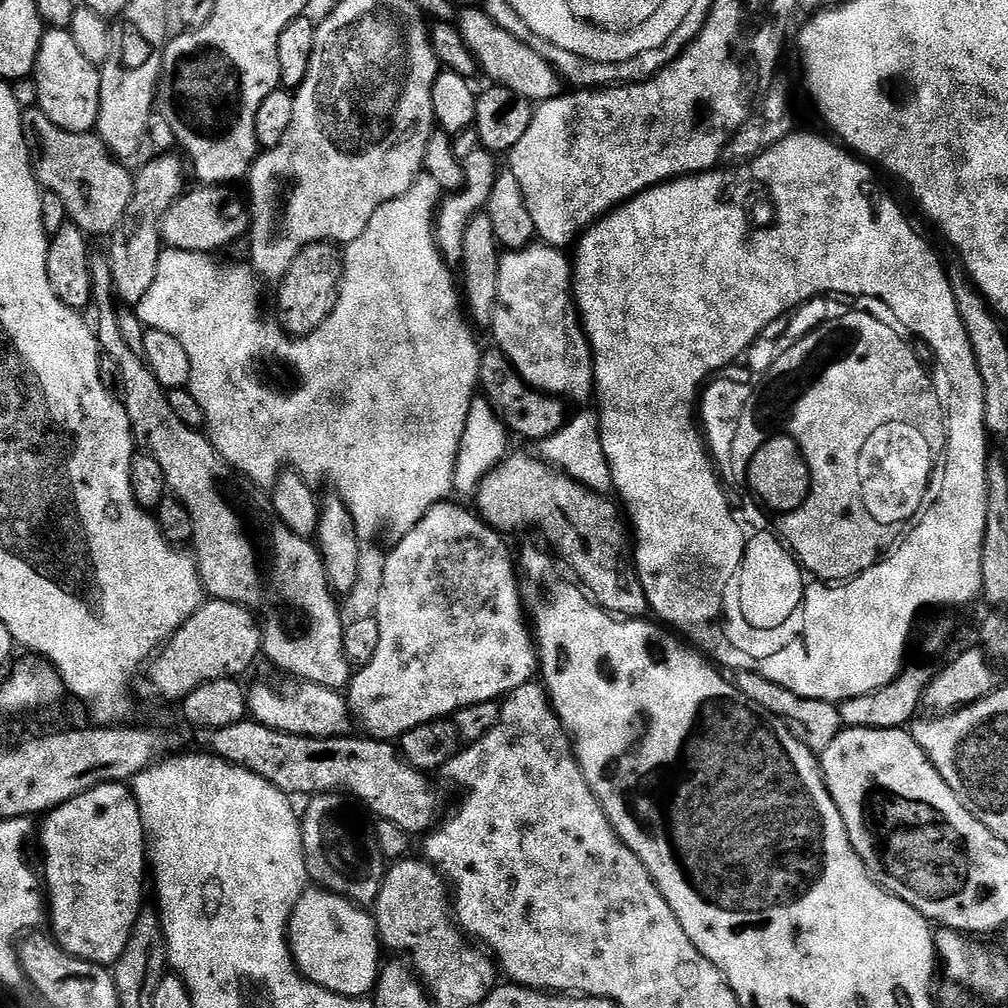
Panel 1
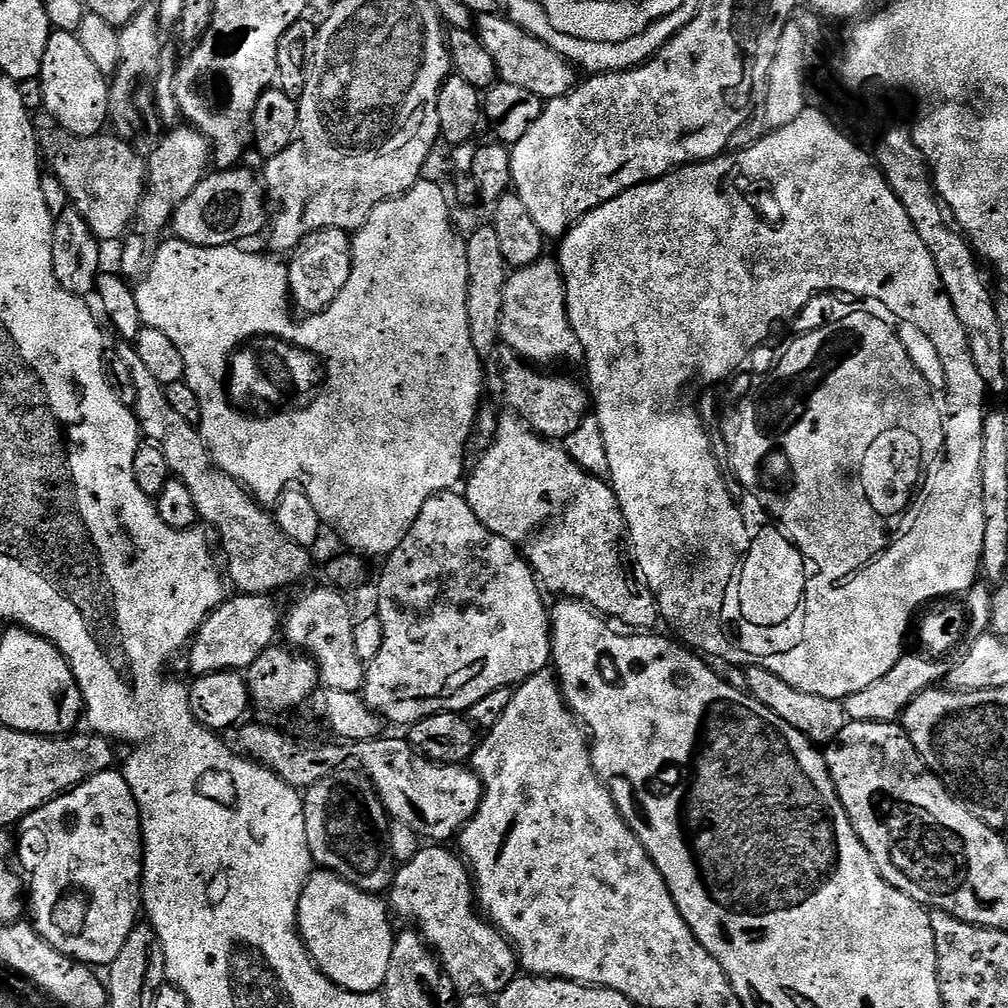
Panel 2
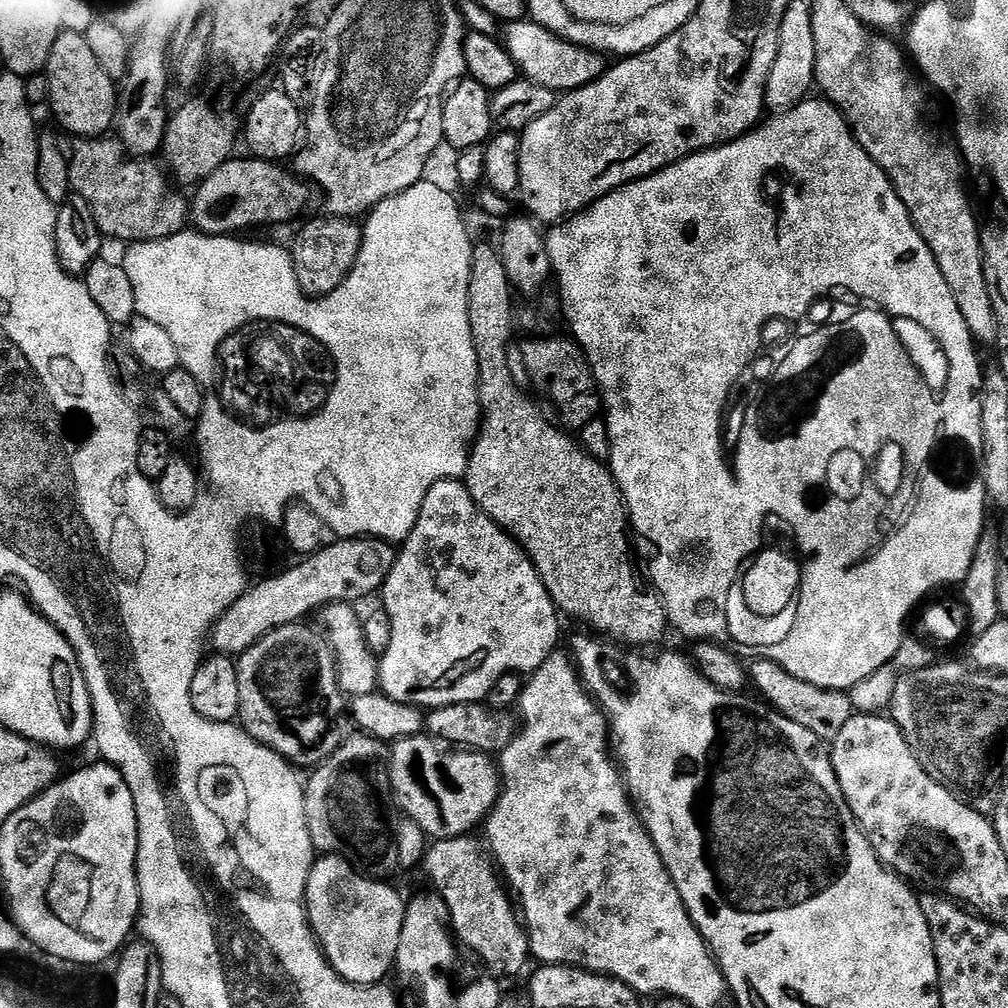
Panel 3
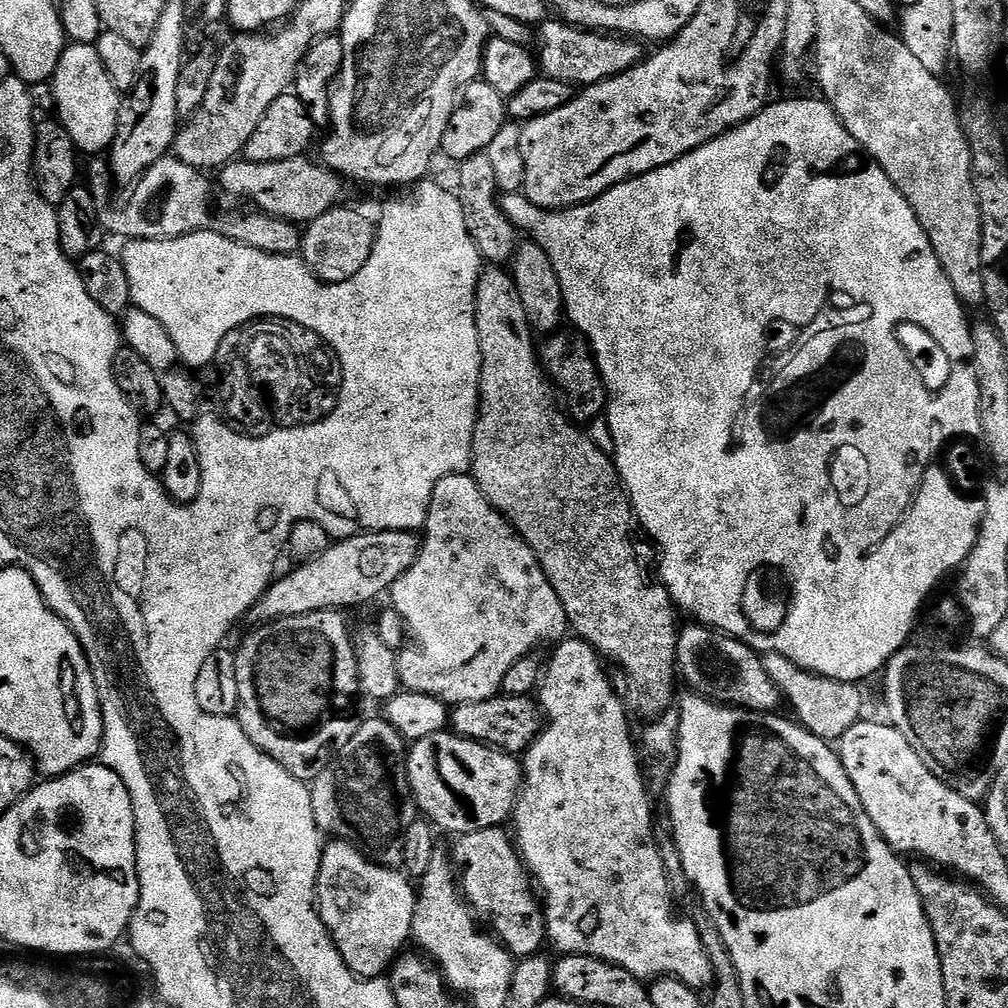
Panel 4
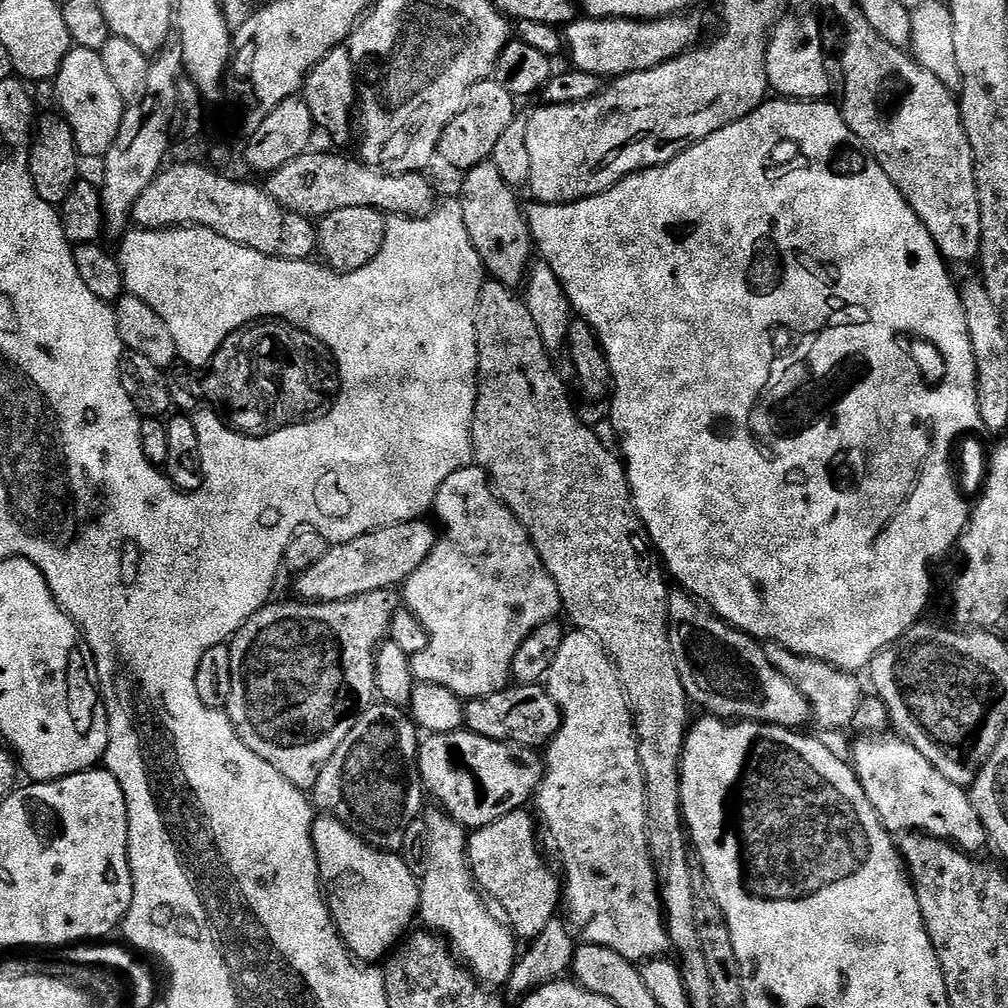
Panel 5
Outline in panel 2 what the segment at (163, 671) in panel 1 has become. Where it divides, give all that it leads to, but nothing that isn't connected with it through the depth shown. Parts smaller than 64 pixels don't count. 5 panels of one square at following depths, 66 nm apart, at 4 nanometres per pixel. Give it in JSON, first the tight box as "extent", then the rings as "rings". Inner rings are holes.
{"extent":[187,594,282,677],"rings":[[[236,594],[225,599],[202,622],[192,637],[187,649],[188,668],[193,677],[205,676],[211,672],[234,672],[247,670],[253,662],[273,647],[275,636],[282,624],[282,612],[276,609],[271,595],[245,596]]]}

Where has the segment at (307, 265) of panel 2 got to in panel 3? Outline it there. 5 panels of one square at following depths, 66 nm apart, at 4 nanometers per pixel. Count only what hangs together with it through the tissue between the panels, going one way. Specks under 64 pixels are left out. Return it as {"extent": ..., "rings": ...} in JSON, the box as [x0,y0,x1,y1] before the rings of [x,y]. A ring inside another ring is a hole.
{"extent":[290,215,364,296],"rings":[[[325,215],[324,220],[312,220],[290,244],[292,261],[298,282],[307,296],[329,296],[352,273],[364,241],[361,225],[355,219]]]}

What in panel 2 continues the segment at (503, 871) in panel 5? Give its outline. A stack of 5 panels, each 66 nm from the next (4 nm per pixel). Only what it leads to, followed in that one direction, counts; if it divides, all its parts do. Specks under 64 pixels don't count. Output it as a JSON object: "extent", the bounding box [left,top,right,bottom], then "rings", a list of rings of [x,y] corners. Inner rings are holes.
{"extent":[390,846,521,994],"rings":[[[424,846],[414,858],[410,858],[410,862],[399,865],[396,877],[392,879],[390,908],[399,919],[401,916],[409,920],[412,923],[409,925],[423,936],[449,980],[457,985],[473,984],[476,987],[473,989],[484,994],[498,994],[516,980],[521,971],[520,961],[512,943],[474,907],[474,877],[463,859],[453,849],[452,852],[448,846]]]}

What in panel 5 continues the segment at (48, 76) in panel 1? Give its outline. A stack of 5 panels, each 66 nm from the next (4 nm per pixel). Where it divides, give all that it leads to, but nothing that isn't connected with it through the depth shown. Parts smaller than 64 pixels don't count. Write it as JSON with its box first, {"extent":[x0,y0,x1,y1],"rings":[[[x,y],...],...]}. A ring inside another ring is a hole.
{"extent":[54,47,126,157],"rings":[[[73,47],[62,62],[54,87],[60,99],[59,111],[67,120],[70,130],[74,130],[74,142],[81,157],[104,157],[110,146],[114,146],[114,138],[118,138],[126,105],[110,74],[106,74],[106,66],[102,66],[99,52]]]}

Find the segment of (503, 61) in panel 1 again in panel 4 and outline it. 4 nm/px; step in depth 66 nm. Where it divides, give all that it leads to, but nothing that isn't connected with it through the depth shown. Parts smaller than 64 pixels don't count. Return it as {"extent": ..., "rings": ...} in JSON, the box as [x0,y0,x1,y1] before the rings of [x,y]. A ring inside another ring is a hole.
{"extent":[538,18,645,89],"rings":[[[549,18],[539,25],[538,68],[543,75],[586,89],[614,78],[645,59],[645,45],[639,39],[623,34],[609,34],[603,30],[589,30],[560,18]]]}

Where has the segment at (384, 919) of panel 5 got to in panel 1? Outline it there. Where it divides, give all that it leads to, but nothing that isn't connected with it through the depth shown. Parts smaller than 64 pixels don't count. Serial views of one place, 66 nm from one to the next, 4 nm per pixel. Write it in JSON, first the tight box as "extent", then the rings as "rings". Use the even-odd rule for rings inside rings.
{"extent":[287,887,382,998],"rings":[[[309,887],[288,919],[287,938],[297,971],[310,982],[339,996],[364,998],[375,989],[382,967],[382,945],[375,915],[367,907],[319,887]]]}

